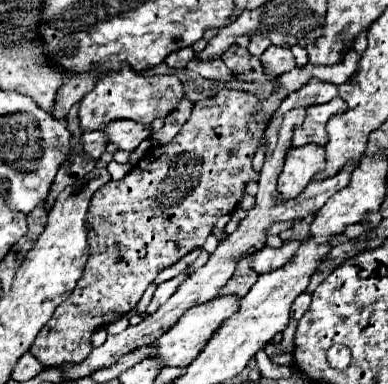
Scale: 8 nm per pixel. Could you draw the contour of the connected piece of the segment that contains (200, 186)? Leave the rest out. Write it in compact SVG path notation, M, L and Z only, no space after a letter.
M349 50L343 62L335 66L307 64L305 68L293 68L279 76L278 86L267 100L223 88L219 94L193 106L190 118L171 142L151 146L123 180L111 180L99 188L91 198L87 214L91 248L85 272L71 298L57 306L51 322L35 338L29 352L45 368L59 366L59 362L83 362L91 352L93 332L135 308L147 284L163 268L175 264L189 250L203 246L219 216L237 208L247 182L259 178L251 162L263 136L265 120L271 118L285 96L311 78L339 86L349 80L357 62L359 56L355 50Z

